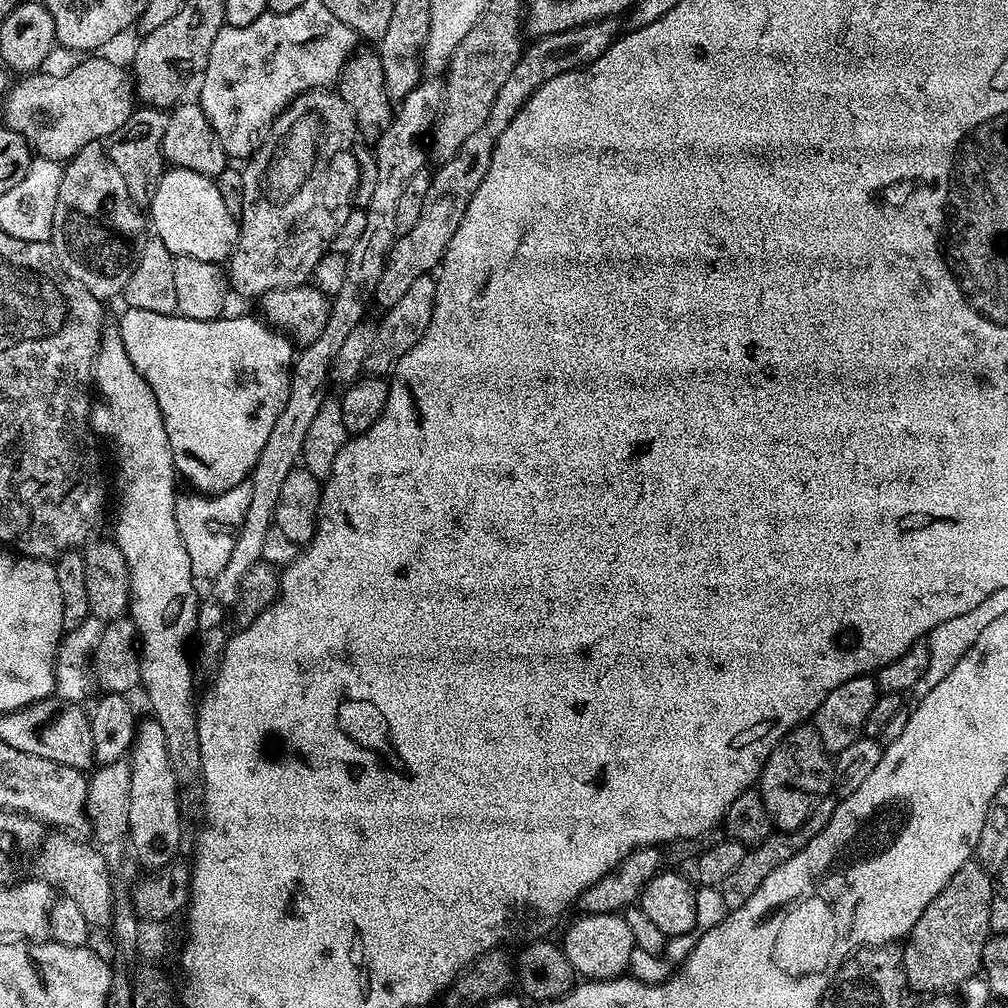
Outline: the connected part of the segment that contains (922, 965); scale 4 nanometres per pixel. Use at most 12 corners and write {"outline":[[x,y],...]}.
{"outline":[[966,861],[903,941],[907,987],[981,971],[993,877]]}

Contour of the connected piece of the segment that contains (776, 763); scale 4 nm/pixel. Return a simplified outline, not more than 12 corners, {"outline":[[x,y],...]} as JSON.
{"outline":[[815,727],[792,728],[760,771],[773,825],[798,830],[833,795]]}

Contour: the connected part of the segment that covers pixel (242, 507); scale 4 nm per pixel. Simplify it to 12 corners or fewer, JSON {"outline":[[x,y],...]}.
{"outline":[[251,479],[177,495],[176,521],[197,577],[229,562]]}

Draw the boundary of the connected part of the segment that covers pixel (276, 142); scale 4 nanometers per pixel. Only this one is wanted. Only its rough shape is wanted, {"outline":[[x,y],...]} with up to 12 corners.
{"outline":[[305,92],[242,168],[226,276],[309,283],[354,204],[356,115]]}

